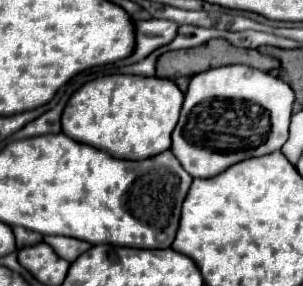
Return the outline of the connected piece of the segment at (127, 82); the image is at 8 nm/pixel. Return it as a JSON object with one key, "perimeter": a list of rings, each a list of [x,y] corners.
{"perimeter":[[[132,75],[98,77],[82,85],[66,103],[62,113],[62,133],[118,159],[148,159],[170,149],[170,137],[178,123],[182,101],[182,91],[170,79]]]}

